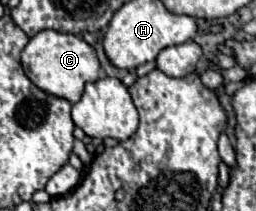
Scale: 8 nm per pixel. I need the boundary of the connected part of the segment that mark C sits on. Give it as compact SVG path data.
M43 30L29 40L21 54L23 66L29 72L29 80L41 90L65 98L69 102L77 102L83 94L85 82L95 82L99 78L99 58L91 44L87 44L81 36L63 34L57 30Z

